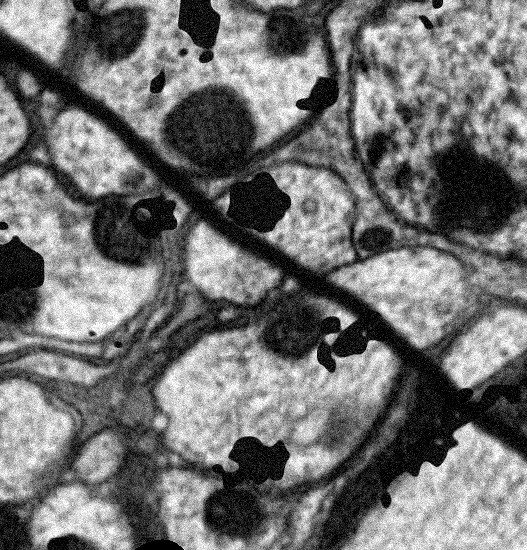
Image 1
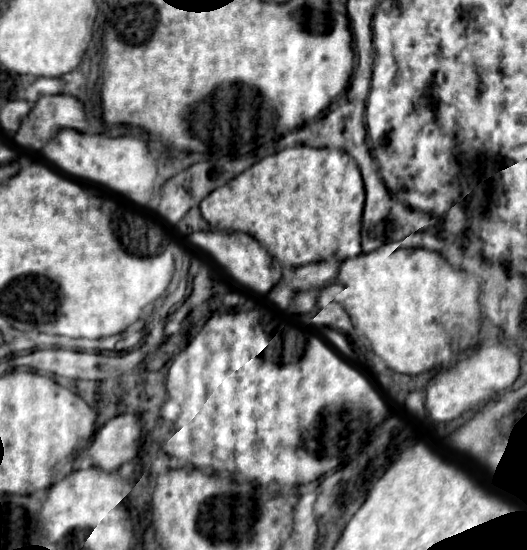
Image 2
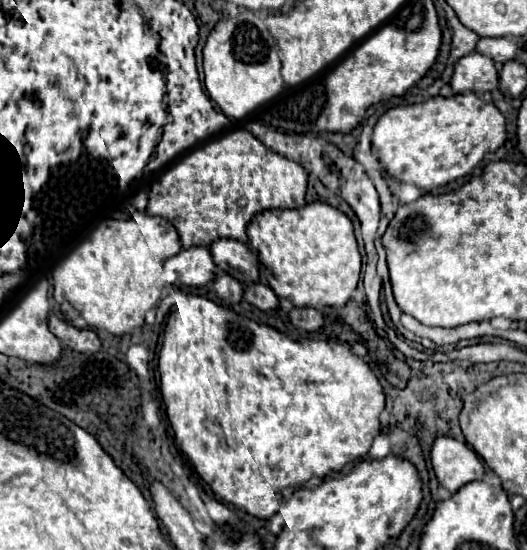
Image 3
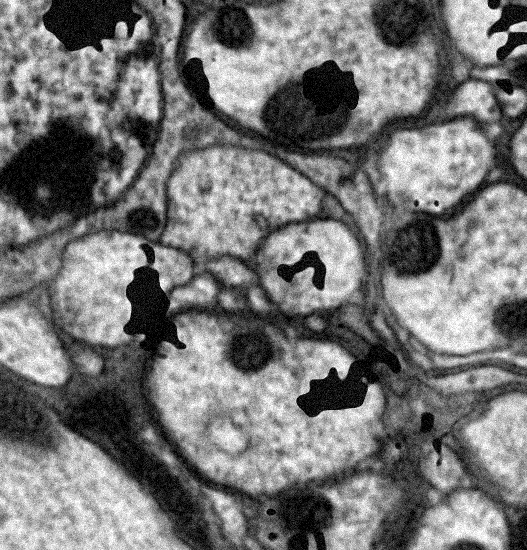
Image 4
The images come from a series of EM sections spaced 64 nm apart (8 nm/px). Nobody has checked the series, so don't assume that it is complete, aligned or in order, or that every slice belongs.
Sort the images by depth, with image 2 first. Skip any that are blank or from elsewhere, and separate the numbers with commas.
2, 1, 4, 3

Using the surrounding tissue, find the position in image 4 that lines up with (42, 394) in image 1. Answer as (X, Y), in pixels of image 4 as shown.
(490, 406)

